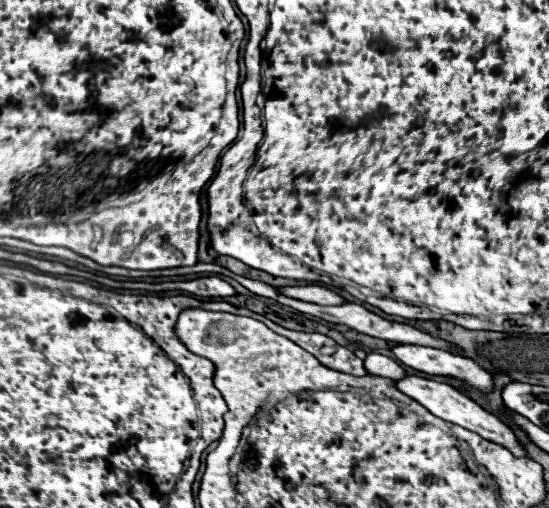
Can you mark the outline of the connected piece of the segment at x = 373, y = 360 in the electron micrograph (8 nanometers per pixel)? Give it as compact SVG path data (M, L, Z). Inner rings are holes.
M371 352L371 354L367 354L363 364L365 364L365 370L369 374L377 374L377 376L383 376L383 378L403 380L407 376L407 372L403 370L403 366L397 360L389 358L389 356L383 356L383 354Z

